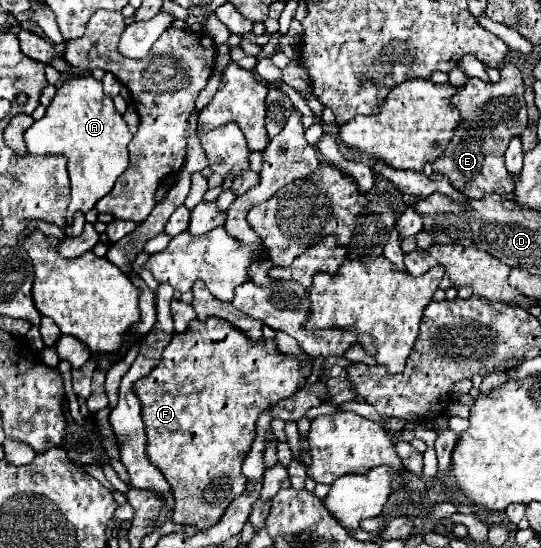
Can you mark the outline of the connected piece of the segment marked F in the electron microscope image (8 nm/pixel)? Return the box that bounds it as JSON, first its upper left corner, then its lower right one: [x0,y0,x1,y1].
[134,317,310,531]

